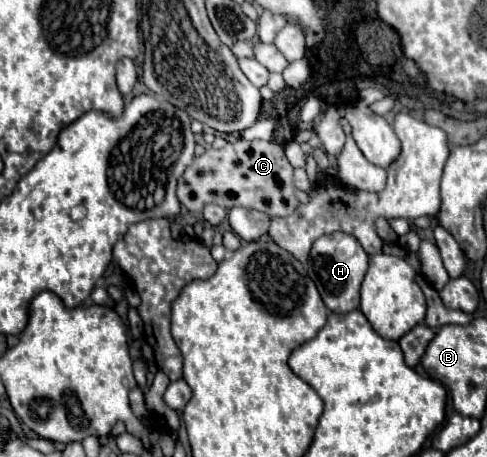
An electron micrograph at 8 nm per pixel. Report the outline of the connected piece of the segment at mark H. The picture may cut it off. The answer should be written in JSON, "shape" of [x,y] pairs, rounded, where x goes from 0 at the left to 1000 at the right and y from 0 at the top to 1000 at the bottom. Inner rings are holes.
{"shape":[[[680,510],[655,519],[639,545],[630,597],[651,624],[651,637],[676,681],[713,685],[737,676],[737,632],[754,597],[754,554],[745,549],[729,519],[713,510]]]}

